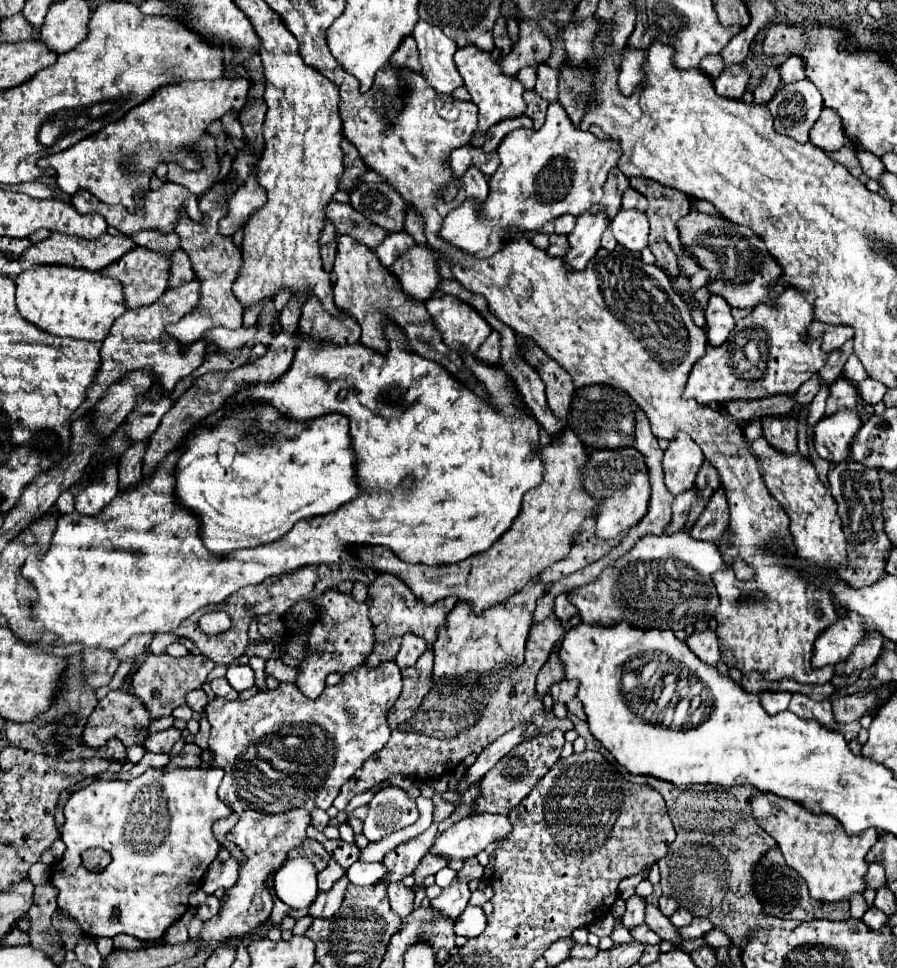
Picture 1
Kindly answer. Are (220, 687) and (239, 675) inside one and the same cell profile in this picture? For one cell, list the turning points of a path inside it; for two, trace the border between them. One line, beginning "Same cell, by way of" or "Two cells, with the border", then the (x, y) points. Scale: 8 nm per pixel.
Two cells, with the border (225, 677), (226, 680), (228, 680), (228, 682), (230, 683), (230, 686), (232, 686), (232, 688), (239, 693)

